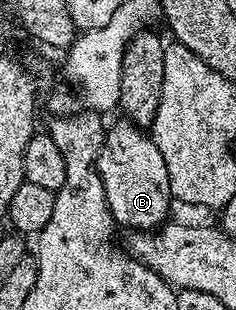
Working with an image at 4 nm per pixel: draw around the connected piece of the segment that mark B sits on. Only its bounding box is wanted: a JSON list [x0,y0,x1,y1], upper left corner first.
[97,118,173,230]

